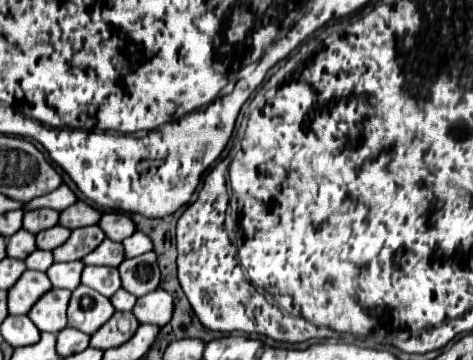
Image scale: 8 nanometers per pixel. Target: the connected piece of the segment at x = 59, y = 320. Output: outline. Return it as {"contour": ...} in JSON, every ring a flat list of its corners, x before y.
{"contour":[[51,289,43,299,39,299,31,311,27,313,29,319,35,323,35,327,41,333,59,333,63,327,67,327,67,301,71,297,71,291,67,289]]}

